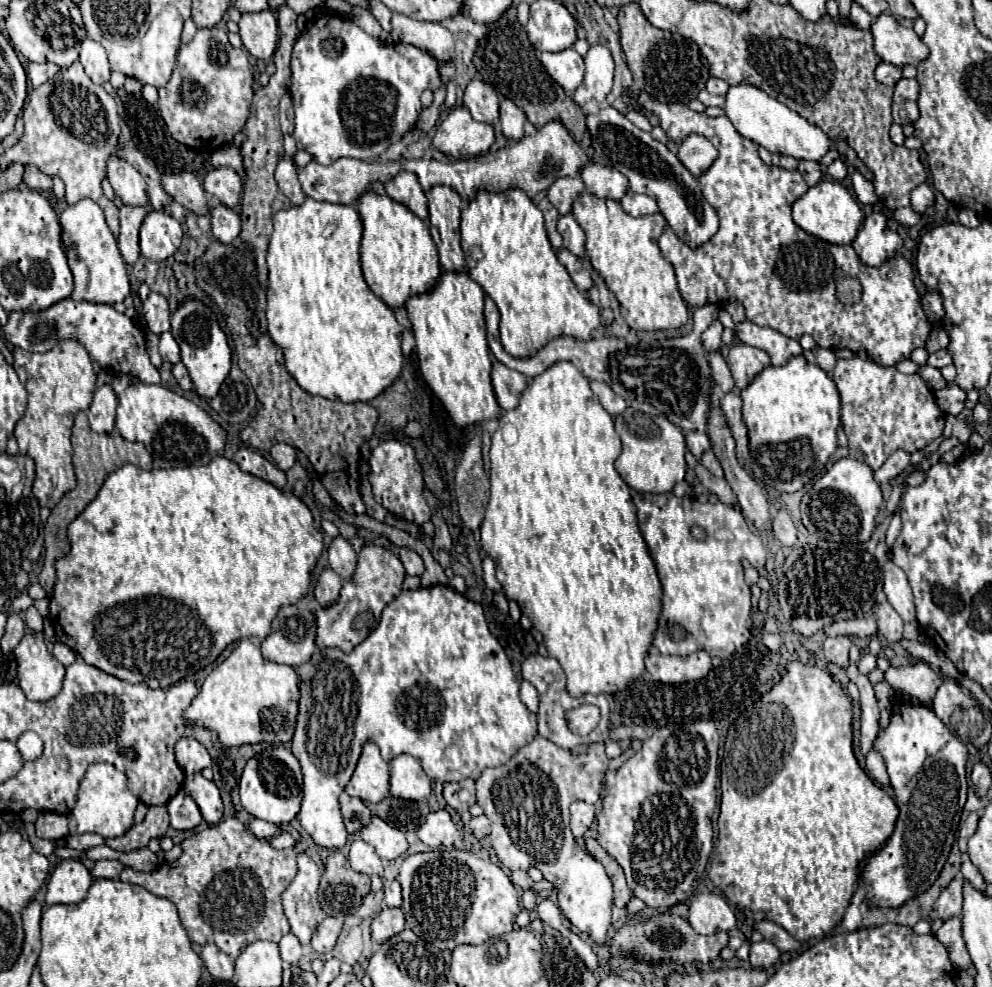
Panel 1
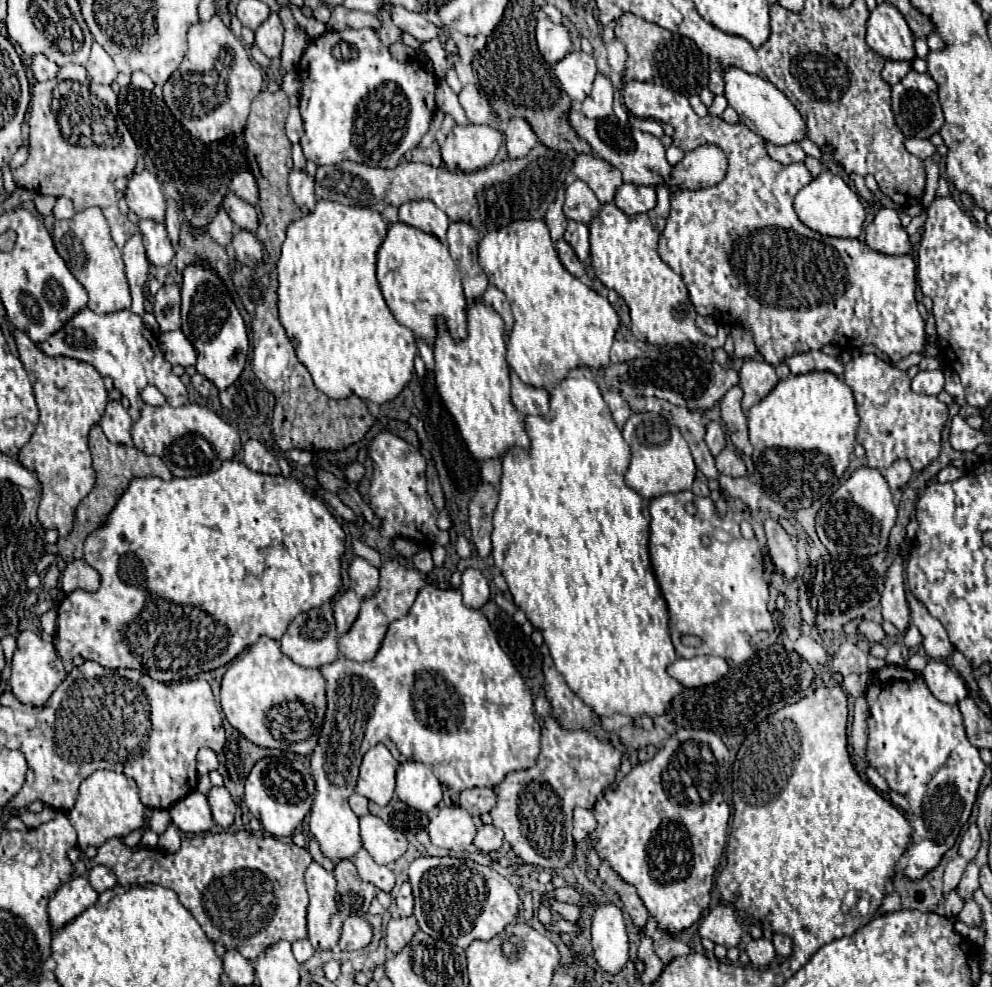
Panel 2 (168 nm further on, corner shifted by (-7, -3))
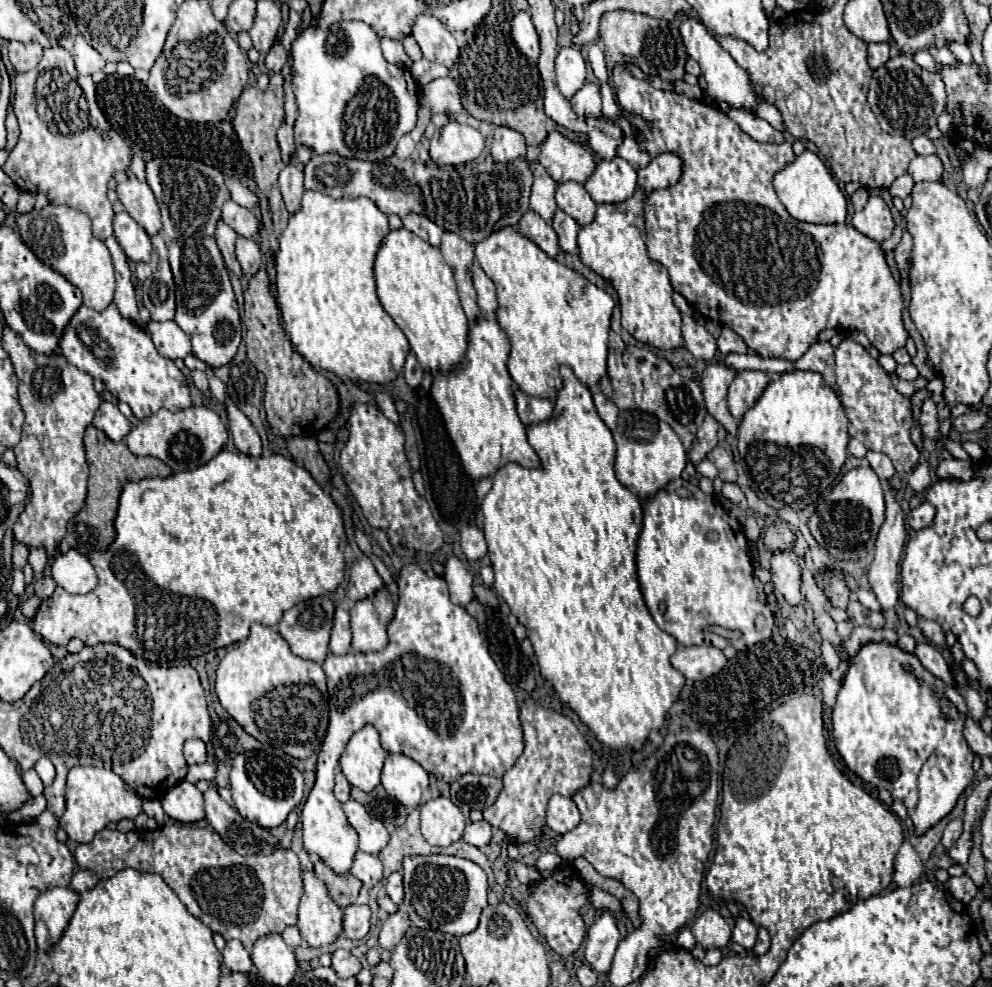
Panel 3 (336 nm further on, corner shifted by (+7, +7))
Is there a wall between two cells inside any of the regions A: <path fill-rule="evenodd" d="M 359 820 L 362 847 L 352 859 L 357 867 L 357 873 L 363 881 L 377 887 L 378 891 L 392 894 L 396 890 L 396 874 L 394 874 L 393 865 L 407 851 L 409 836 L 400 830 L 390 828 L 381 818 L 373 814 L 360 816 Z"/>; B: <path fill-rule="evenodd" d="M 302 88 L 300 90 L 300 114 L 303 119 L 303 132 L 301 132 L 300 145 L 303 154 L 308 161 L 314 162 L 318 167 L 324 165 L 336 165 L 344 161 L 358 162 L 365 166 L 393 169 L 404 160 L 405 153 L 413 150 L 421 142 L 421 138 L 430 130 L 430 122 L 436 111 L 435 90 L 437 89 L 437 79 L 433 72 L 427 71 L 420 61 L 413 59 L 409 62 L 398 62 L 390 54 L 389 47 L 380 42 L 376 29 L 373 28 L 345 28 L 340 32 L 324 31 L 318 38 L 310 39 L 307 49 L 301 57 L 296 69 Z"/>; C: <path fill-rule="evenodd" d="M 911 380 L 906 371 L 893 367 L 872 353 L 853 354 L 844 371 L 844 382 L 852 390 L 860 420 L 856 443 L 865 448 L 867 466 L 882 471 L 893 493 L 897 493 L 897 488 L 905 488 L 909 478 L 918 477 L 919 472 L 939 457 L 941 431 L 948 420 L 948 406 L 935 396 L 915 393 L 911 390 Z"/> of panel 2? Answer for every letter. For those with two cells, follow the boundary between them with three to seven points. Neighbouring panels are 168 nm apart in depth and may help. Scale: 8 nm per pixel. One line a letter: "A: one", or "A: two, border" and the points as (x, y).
A: two, border (362, 846), (376, 862), (392, 868)
B: one
C: two, border (881, 470), (895, 459), (905, 458), (911, 466), (914, 475)

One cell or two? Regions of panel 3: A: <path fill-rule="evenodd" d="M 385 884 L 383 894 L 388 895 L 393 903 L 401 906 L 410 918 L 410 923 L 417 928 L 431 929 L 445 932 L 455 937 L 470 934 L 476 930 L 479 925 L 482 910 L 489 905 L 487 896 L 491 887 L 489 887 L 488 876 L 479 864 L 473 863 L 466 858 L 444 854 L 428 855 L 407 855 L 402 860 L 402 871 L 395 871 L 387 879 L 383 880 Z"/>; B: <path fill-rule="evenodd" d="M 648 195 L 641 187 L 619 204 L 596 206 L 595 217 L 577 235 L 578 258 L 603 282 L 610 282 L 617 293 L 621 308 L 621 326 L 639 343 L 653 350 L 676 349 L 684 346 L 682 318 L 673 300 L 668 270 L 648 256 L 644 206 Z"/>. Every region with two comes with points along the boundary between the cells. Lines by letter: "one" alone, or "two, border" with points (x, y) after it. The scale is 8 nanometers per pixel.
A: two, border (401, 872), (403, 884), (401, 905)
B: one

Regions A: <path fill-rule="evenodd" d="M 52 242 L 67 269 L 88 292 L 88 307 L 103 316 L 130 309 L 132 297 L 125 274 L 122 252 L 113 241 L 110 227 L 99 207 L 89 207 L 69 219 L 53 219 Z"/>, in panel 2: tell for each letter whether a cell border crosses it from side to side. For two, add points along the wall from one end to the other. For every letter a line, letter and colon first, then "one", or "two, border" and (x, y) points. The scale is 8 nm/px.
A: one

